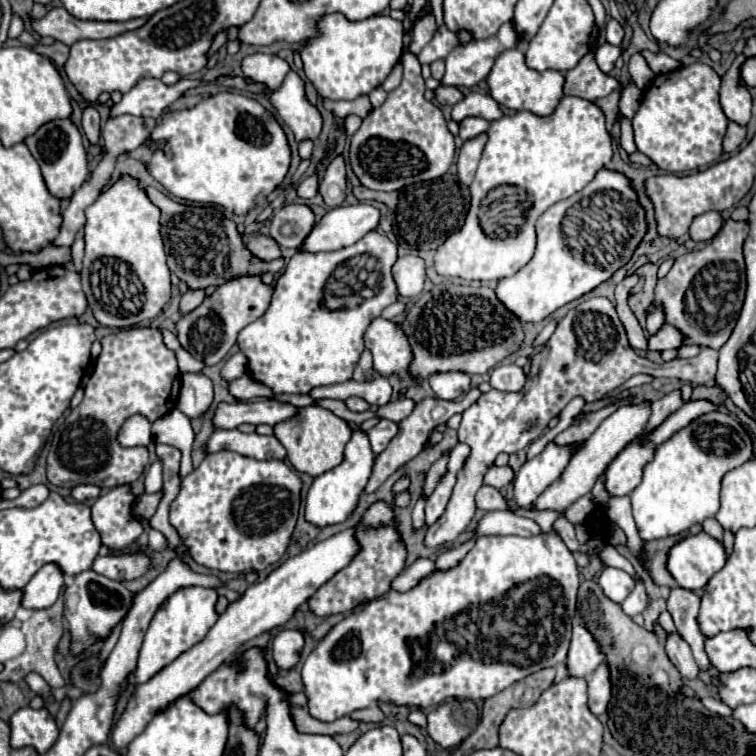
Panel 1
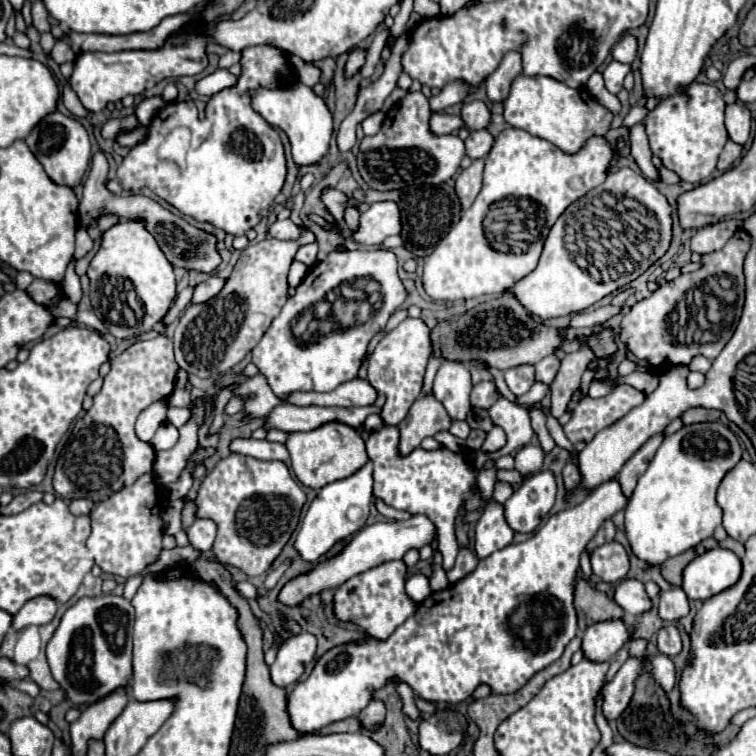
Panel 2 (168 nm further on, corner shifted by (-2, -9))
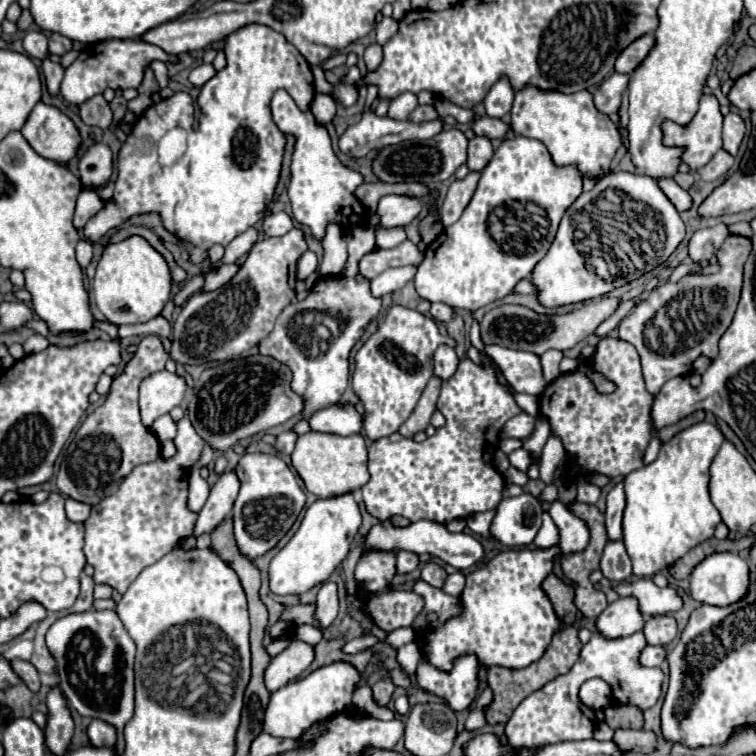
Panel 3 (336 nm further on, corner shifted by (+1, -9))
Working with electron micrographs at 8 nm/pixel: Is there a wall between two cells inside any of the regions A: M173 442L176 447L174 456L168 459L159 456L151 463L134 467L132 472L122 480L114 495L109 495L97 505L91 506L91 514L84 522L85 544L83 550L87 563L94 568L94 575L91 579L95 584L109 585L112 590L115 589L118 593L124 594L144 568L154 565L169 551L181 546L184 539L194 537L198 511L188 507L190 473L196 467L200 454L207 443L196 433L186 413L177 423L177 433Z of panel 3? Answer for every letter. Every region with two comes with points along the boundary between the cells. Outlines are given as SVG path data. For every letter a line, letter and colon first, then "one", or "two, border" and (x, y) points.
A: one

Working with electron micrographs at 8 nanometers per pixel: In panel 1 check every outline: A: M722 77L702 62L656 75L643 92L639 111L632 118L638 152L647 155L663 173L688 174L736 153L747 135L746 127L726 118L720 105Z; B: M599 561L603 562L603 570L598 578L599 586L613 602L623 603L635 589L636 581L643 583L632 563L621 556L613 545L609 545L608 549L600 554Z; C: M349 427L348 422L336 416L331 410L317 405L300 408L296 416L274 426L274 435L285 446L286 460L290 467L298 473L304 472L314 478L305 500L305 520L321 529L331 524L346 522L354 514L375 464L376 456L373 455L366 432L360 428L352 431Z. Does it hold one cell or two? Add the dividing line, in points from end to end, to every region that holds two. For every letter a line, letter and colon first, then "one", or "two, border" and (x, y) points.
A: two, border (729, 120), (721, 142), (721, 151), (724, 154)
B: two, border (603, 567), (606, 565), (618, 567), (635, 581)
C: two, border (353, 431), (344, 445), (343, 459), (335, 467), (328, 469), (314, 479)

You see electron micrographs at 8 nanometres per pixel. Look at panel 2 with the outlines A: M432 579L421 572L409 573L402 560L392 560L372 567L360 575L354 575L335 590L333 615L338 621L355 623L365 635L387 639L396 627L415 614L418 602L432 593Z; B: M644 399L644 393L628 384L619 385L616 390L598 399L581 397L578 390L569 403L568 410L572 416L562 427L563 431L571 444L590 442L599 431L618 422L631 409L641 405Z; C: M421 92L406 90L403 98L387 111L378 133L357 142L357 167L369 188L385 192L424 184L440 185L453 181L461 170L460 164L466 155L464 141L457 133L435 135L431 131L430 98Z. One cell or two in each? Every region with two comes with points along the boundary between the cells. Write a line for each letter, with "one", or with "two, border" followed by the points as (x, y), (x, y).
A: two, border (409, 573), (405, 578), (403, 588), (404, 592), (416, 603)
B: one
C: one

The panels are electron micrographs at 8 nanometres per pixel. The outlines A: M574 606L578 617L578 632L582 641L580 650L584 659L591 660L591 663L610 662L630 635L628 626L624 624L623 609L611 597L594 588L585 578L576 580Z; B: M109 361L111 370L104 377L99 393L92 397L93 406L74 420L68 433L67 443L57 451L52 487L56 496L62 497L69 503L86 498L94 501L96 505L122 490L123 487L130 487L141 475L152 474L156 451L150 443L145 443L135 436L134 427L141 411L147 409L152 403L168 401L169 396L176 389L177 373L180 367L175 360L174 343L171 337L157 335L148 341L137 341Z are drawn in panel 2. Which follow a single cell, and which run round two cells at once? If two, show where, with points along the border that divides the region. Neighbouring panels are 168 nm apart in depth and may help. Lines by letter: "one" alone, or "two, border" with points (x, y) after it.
A: two, border (623, 622), (620, 619), (594, 622), (580, 633)
B: one

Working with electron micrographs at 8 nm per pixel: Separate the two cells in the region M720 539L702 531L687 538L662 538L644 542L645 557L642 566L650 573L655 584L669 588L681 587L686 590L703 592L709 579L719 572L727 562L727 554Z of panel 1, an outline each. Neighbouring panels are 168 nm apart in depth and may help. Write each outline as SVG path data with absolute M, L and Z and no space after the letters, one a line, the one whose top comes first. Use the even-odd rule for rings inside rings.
M702 531L682 538L668 555L667 569L678 587L703 592L709 579L727 562L727 554L720 539Z
M662 538L644 542L645 557L641 564L650 573L655 584L671 589L678 587L677 581L667 569L667 561L671 548L679 542L679 538Z

